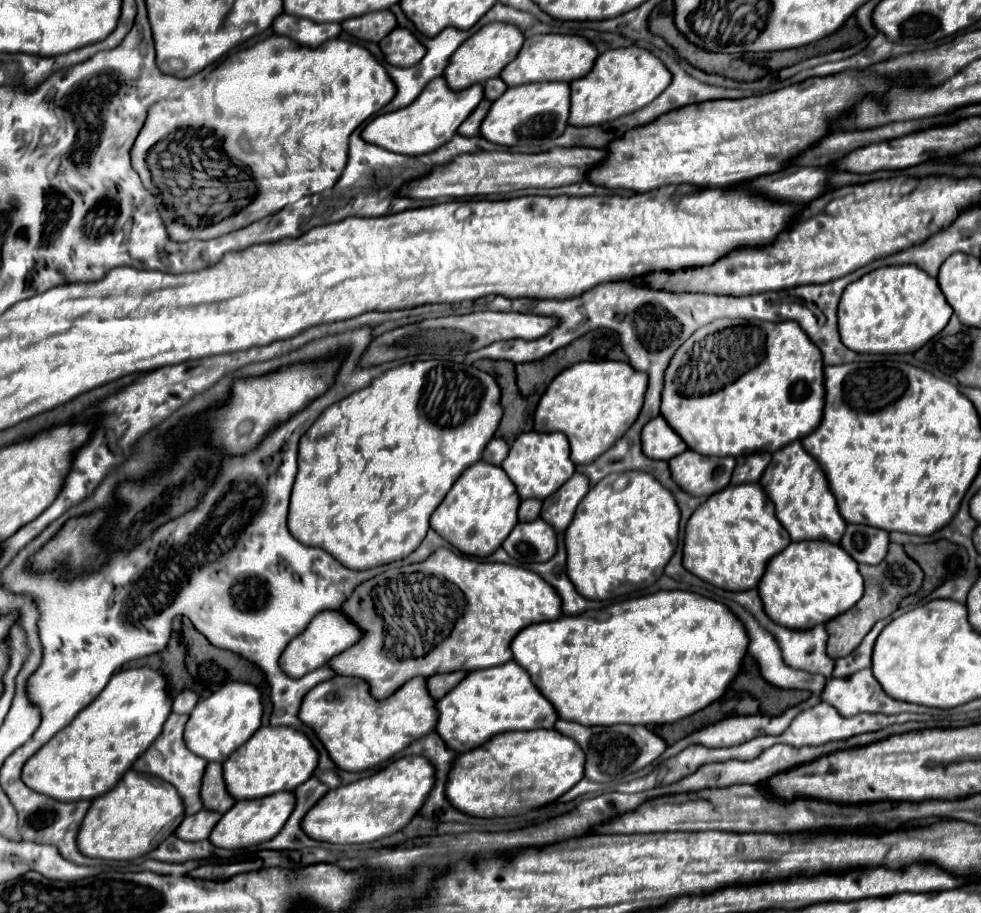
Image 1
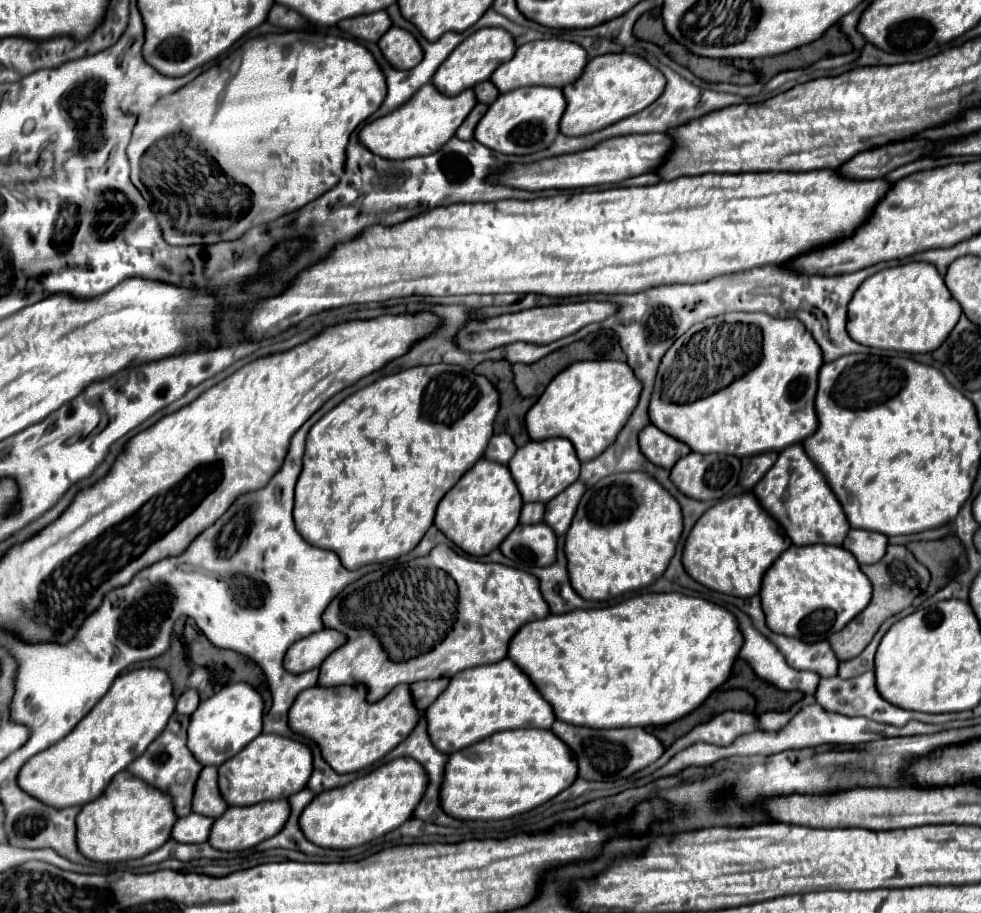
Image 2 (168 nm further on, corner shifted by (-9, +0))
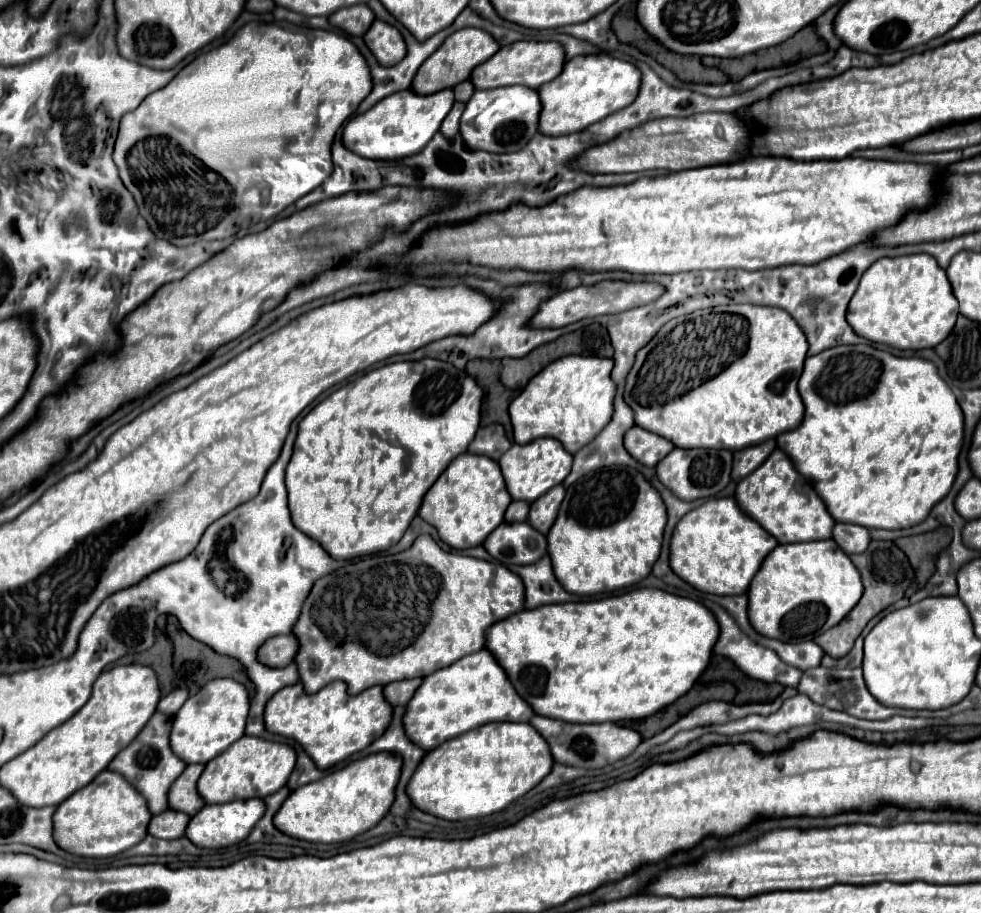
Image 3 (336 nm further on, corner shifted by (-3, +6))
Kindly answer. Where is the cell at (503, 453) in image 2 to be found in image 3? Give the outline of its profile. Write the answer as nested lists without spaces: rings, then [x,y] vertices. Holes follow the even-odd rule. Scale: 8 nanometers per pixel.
[[[487,425],[477,431],[477,437],[471,441],[469,451],[477,455],[487,455],[493,461],[499,461],[499,457],[511,447],[503,425]]]

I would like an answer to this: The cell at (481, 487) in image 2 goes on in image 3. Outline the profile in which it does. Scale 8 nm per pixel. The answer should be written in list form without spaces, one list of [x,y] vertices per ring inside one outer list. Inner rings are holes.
[[[463,453],[445,469],[445,473],[427,491],[419,517],[433,525],[443,543],[453,549],[471,549],[481,545],[487,535],[503,523],[511,495],[507,493],[505,479],[499,463],[483,455]]]

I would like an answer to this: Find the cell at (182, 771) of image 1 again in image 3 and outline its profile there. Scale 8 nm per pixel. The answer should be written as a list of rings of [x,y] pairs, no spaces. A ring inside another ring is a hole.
[[[155,713],[151,717],[151,721],[145,725],[145,729],[139,733],[139,737],[135,737],[135,741],[127,749],[123,749],[109,765],[111,771],[121,773],[127,781],[131,781],[131,785],[135,785],[135,789],[139,789],[139,793],[147,799],[147,805],[153,815],[169,809],[167,793],[169,793],[171,785],[175,783],[175,779],[187,767],[187,763],[183,759],[179,759],[171,749],[171,739],[169,739],[171,725],[173,725],[171,715]]]

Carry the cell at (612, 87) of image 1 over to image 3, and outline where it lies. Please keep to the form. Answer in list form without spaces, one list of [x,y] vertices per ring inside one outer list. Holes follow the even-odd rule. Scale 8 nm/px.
[[[607,53],[581,55],[565,63],[563,73],[553,81],[539,87],[543,101],[543,113],[539,117],[539,131],[545,135],[567,135],[587,129],[595,121],[625,109],[639,95],[641,71],[623,59],[615,59]]]

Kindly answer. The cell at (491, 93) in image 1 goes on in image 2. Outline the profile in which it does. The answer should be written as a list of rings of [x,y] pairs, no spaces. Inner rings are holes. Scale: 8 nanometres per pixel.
[[[483,81],[483,83],[475,85],[473,91],[475,91],[477,101],[479,103],[485,103],[485,105],[493,103],[493,99],[497,99],[497,95],[499,95],[499,91],[495,91],[495,85],[491,81]]]

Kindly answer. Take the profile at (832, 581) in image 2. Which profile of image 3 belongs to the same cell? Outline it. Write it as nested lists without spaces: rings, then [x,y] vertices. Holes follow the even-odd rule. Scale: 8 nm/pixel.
[[[835,541],[777,545],[749,585],[749,619],[759,633],[779,641],[815,639],[835,627],[859,603],[861,595],[859,571]]]

